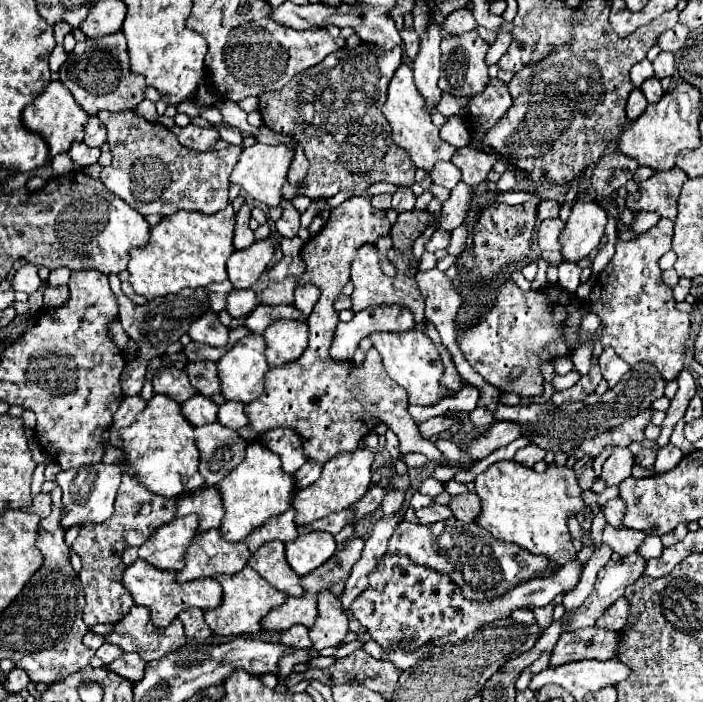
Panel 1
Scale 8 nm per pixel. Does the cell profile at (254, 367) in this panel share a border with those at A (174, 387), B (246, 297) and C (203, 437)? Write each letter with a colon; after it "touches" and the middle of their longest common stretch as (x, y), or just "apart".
A: apart
B: apart
C: apart

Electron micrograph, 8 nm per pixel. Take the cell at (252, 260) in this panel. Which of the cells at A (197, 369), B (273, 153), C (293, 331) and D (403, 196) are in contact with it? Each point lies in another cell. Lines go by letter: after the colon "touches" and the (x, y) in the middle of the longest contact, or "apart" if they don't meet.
A: apart
B: apart
C: apart
D: apart

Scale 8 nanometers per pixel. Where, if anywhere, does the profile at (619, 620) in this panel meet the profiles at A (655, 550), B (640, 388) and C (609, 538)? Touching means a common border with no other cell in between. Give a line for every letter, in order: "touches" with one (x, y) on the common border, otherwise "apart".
A: apart
B: apart
C: apart

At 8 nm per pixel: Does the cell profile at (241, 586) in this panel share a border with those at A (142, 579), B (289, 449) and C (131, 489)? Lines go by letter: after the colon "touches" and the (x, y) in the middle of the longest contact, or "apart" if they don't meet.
A: touches (221, 594)
B: apart
C: apart

